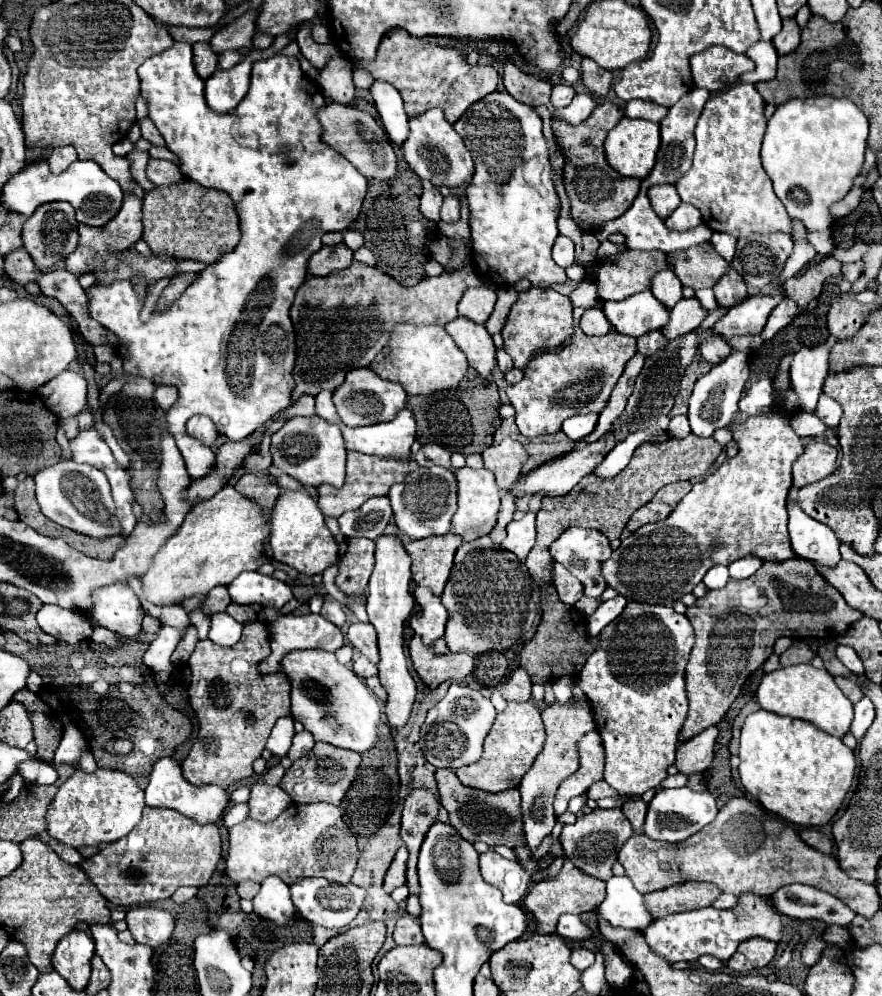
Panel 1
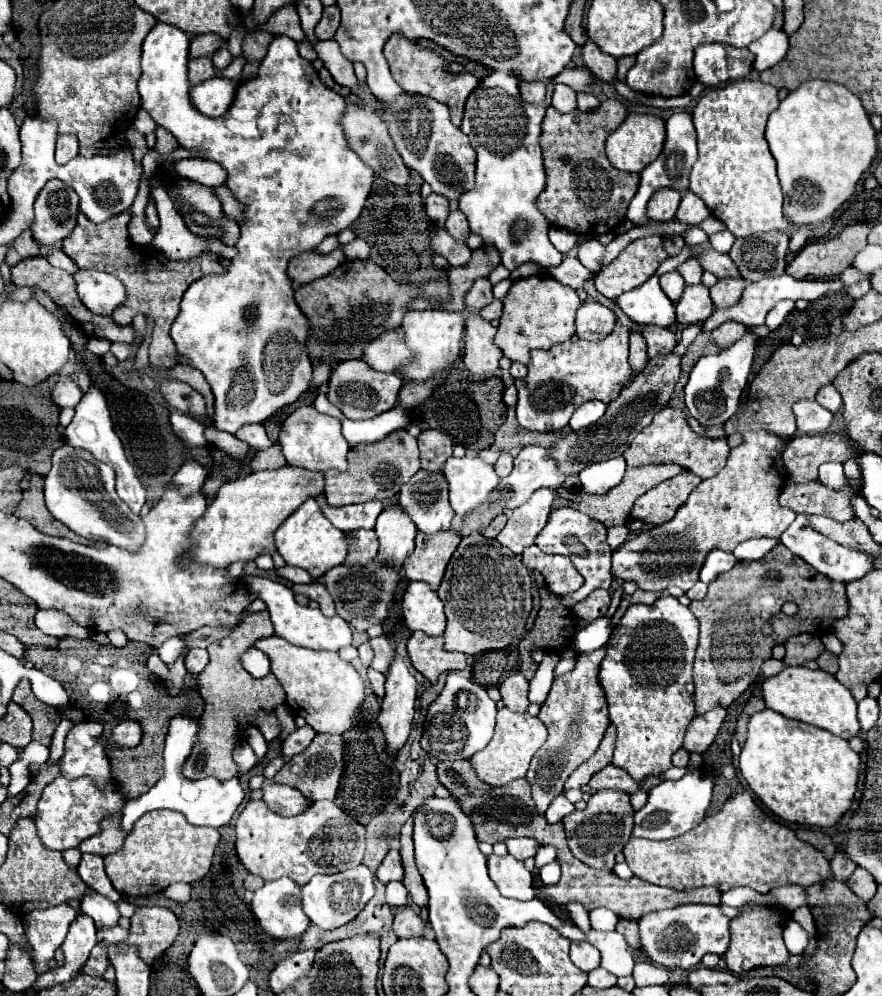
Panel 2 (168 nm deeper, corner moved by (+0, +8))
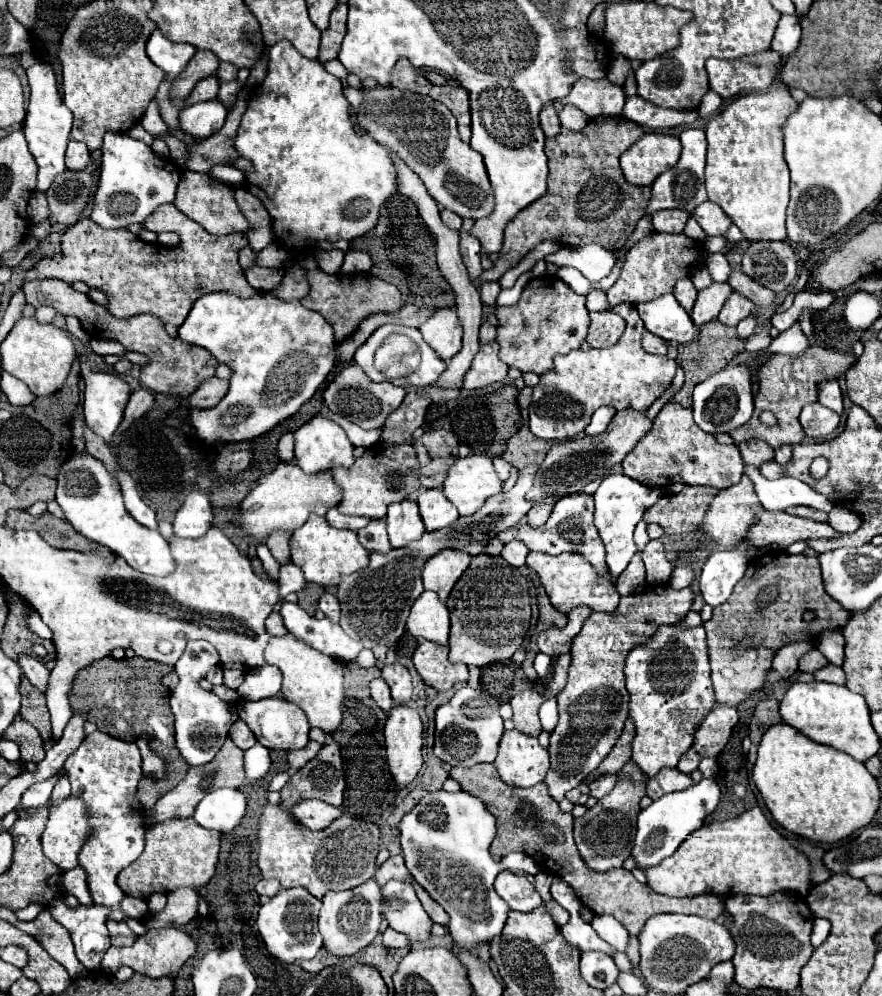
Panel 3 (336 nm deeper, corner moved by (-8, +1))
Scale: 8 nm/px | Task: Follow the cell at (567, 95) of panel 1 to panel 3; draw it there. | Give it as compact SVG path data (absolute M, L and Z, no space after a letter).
M566 104L562 110L560 110L560 124L564 126L564 128L568 128L568 130L574 130L574 132L580 132L588 122L590 122L590 118L580 110L580 108L576 108L576 106L570 106L570 104Z

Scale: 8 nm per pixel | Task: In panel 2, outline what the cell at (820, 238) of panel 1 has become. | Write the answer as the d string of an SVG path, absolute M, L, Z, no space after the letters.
M738 79L724 87L708 89L692 111L698 133L698 161L692 167L688 191L696 193L710 213L736 237L750 237L774 229L788 231L790 251L798 253L824 227L824 223L794 225L784 217L776 161L764 139L768 115L778 103L778 89L754 79Z

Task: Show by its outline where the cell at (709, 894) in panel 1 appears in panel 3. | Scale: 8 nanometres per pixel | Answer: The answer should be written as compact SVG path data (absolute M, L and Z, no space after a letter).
M476 764L470 768L454 766L450 770L450 778L458 780L464 792L474 794L480 798L486 808L496 816L498 834L490 846L492 856L506 856L510 852L522 852L536 860L536 864L550 876L562 878L570 884L570 888L576 892L580 902L592 910L594 914L610 914L614 916L622 926L626 926L630 936L638 936L640 928L646 924L646 920L654 914L662 912L676 912L676 914L698 914L702 918L714 920L722 914L724 904L714 894L694 896L694 898L670 898L654 892L652 888L640 884L632 872L624 868L614 868L608 872L594 872L586 866L582 860L574 836L572 836L572 814L564 814L558 808L558 802L548 794L548 786L544 782L532 786L532 788L514 788L500 780L498 770L494 770L492 764Z

